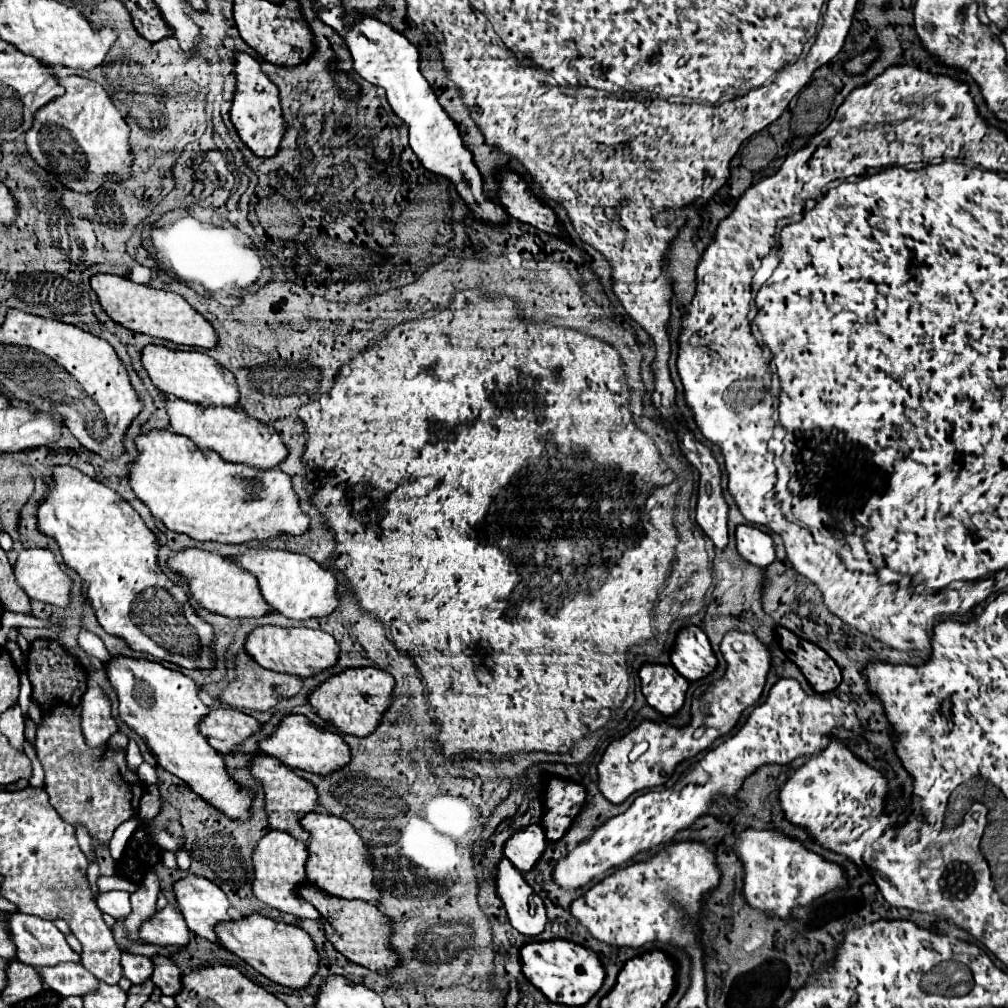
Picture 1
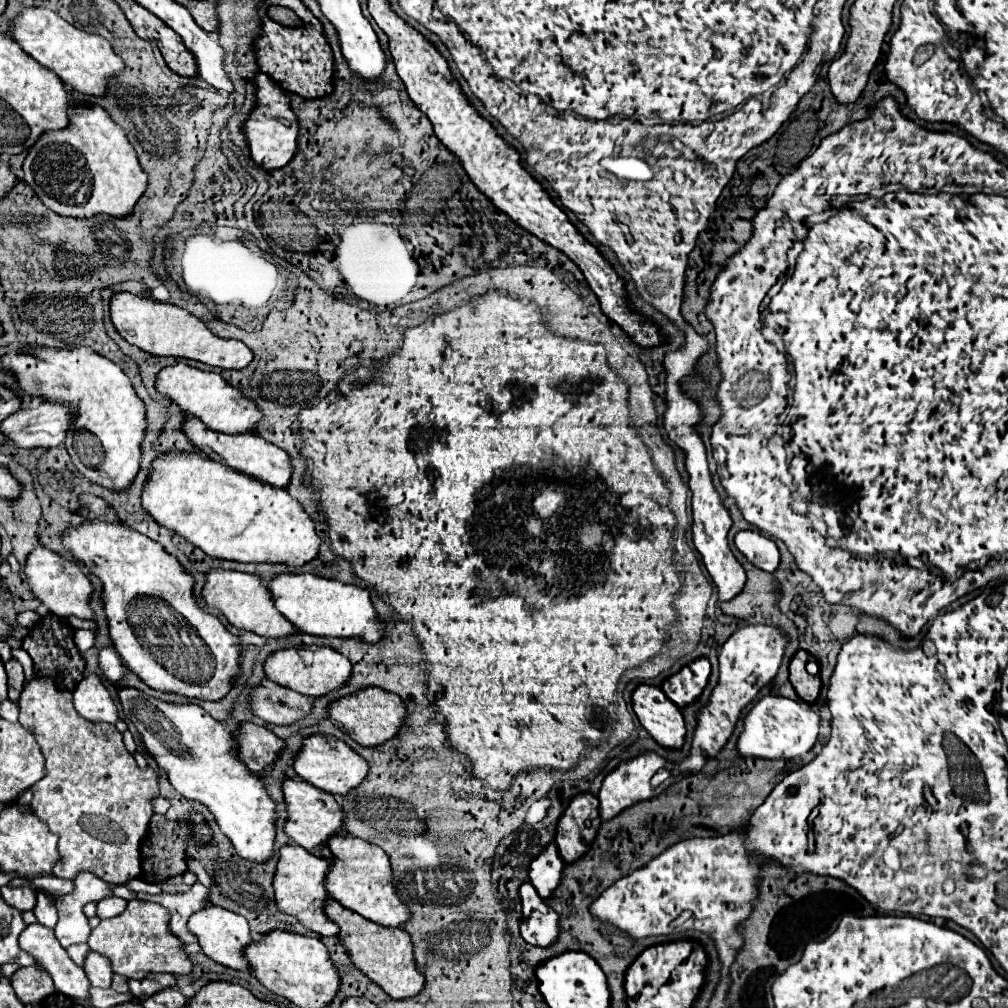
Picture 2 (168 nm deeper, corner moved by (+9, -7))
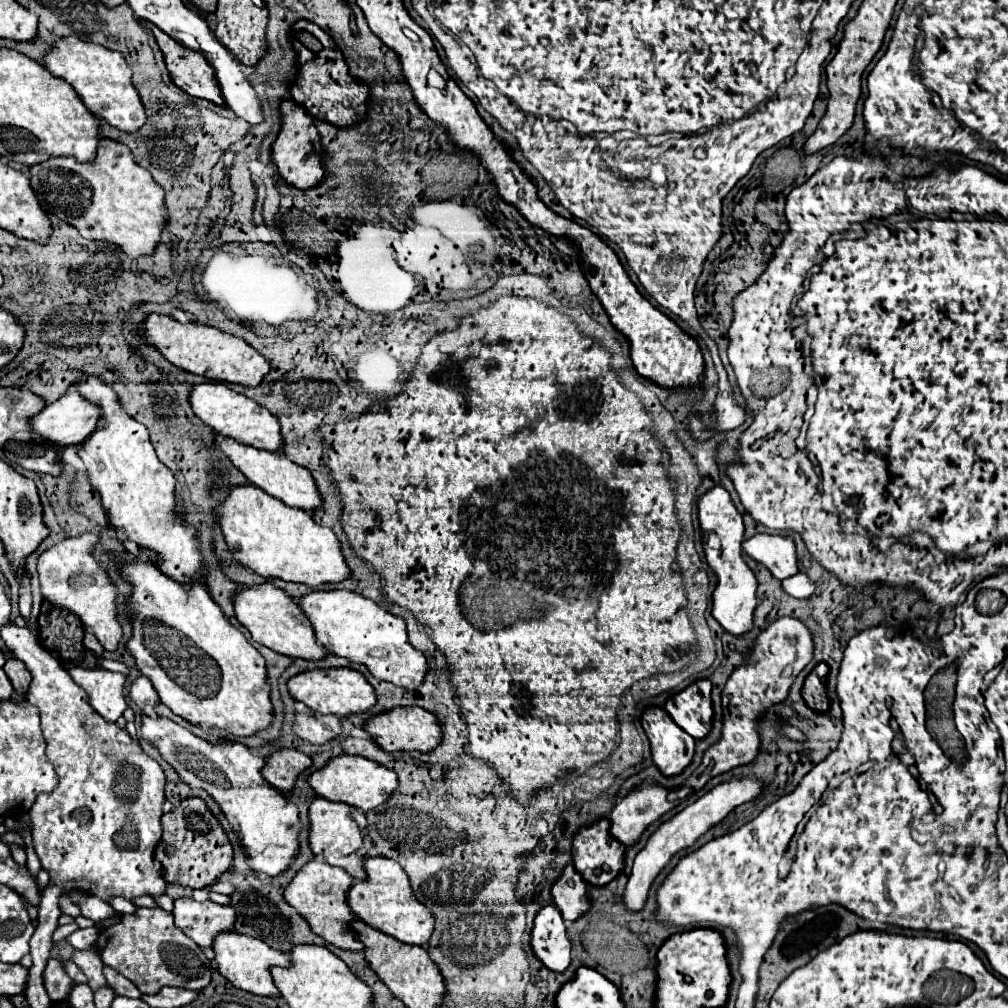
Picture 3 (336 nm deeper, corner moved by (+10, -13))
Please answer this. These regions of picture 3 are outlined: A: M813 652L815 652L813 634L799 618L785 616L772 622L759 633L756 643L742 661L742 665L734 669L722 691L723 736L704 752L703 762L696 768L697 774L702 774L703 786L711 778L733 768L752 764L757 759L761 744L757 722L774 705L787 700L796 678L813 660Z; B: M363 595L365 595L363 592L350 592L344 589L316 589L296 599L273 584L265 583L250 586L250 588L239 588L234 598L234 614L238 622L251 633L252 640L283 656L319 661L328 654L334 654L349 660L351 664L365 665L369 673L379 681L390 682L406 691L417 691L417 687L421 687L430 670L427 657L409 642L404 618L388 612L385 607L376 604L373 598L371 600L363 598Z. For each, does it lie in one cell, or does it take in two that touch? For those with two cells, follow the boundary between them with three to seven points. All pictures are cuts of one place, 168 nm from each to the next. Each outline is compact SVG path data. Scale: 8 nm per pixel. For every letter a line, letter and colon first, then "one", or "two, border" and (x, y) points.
A: one
B: two, border (297, 599), (296, 601), (312, 625), (315, 637), (325, 646), (328, 653)

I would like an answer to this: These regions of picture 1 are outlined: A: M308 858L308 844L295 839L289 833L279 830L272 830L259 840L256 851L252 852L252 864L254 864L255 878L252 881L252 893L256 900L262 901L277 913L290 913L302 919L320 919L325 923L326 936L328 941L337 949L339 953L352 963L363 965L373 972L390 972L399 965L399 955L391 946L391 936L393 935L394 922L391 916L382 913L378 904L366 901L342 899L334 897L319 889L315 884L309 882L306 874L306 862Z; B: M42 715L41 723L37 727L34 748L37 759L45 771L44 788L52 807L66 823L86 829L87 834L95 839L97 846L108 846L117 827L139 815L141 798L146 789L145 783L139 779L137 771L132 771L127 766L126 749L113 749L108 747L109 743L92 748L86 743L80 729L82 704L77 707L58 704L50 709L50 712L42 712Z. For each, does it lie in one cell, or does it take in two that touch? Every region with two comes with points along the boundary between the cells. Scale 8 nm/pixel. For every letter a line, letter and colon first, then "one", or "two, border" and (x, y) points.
A: two, border (309, 882), (302, 884), (296, 890), (303, 899), (314, 906), (322, 920)
B: one

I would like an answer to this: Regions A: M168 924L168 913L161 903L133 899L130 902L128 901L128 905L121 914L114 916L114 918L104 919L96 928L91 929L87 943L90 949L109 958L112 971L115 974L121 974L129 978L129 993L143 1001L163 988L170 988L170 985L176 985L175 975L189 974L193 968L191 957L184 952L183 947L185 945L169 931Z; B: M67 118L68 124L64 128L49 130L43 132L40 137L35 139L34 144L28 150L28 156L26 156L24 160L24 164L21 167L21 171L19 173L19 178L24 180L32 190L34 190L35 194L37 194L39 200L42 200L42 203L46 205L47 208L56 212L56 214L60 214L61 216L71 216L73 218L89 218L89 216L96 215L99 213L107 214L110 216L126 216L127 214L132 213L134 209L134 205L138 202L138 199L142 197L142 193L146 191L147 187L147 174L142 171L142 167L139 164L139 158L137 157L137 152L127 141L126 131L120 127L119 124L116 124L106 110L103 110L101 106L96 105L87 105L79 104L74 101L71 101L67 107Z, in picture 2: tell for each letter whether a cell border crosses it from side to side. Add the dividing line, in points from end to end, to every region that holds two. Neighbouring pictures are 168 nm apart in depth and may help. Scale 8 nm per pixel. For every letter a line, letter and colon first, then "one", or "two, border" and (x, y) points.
A: two, border (174, 975), (168, 972), (150, 971), (139, 979), (134, 977), (129, 979)
B: one

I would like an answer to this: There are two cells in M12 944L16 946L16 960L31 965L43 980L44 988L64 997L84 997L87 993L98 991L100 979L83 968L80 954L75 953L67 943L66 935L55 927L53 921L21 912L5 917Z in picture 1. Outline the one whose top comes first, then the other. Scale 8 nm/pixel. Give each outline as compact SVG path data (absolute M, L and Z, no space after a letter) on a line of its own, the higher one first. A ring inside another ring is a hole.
M21 912L5 917L12 944L16 946L16 960L35 968L50 967L66 962L81 963L80 954L75 953L67 943L66 935L55 927L53 921Z
M66 962L50 967L40 967L37 971L44 988L64 997L84 997L98 991L100 979L83 968L82 963Z

